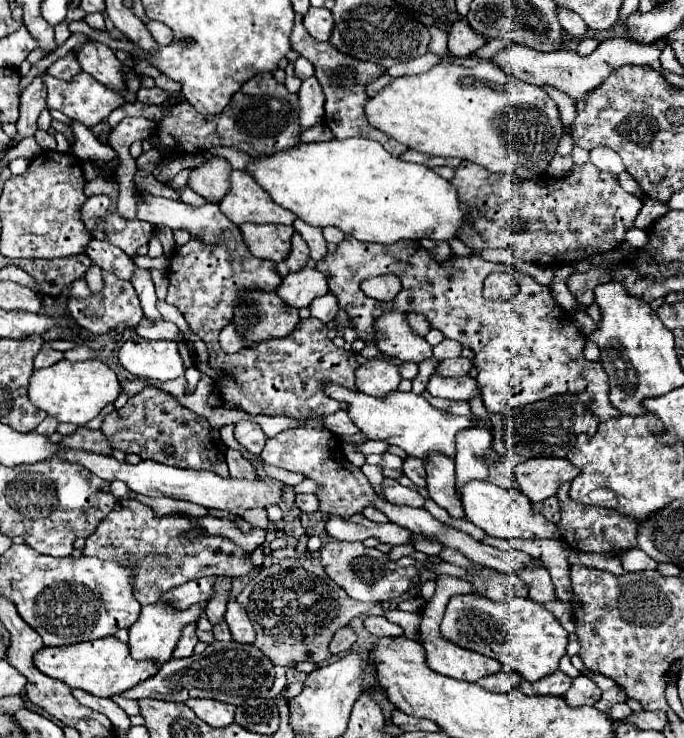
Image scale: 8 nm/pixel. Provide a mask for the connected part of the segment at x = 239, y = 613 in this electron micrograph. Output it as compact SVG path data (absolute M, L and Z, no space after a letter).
M229 599L225 621L231 629L231 635L237 643L253 643L255 641L255 629L247 617L247 611L243 611L243 605L235 599Z

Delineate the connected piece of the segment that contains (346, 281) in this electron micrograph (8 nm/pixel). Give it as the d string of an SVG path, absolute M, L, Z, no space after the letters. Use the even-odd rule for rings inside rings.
M345 235L335 253L317 261L317 271L327 277L331 295L335 295L339 307L349 313L351 327L365 343L373 343L375 317L393 309L401 313L421 313L431 327L439 329L447 339L455 339L477 351L477 383L489 413L507 413L553 395L579 395L599 423L619 417L619 411L615 411L609 401L609 379L603 365L583 357L585 335L581 331L565 331L567 313L555 303L549 287L535 283L505 263L489 263L473 253L471 257L453 257L439 265L413 241L383 247L379 243L359 243L353 235ZM489 271L509 273L519 283L519 293L509 301L483 299L481 289ZM389 273L397 275L403 285L393 301L377 301L359 289L363 279Z

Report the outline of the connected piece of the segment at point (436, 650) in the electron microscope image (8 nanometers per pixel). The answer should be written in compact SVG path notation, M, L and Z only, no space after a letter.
M439 575L437 577L437 589L435 589L435 595L425 603L425 607L419 611L421 613L421 627L419 627L419 637L417 641L425 647L425 653L427 653L427 665L441 673L441 675L447 675L447 677L453 677L453 679L461 679L461 681L477 681L485 675L491 675L491 673L497 673L501 669L501 663L495 661L495 659L489 659L485 655L479 655L475 651L467 651L463 647L459 647L457 643L451 643L449 639L443 639L441 635L441 621L443 621L443 613L445 613L445 607L449 603L449 599L453 595L465 595L465 593L475 593L471 583L465 581L465 579L459 579L459 577L451 577L451 575Z

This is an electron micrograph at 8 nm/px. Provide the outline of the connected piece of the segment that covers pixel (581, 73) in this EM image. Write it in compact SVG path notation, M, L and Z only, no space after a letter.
M607 39L603 41L589 57L579 57L575 51L553 51L553 53L539 53L535 49L523 47L523 45L511 45L509 49L501 51L493 63L503 67L509 75L515 75L515 79L523 79L533 85L555 85L557 89L565 91L573 99L581 99L585 93L595 89L599 83L603 83L615 69L625 65L649 65L653 69L661 69L659 55L661 49L667 45L665 39L657 39L649 45L629 43L627 39Z

